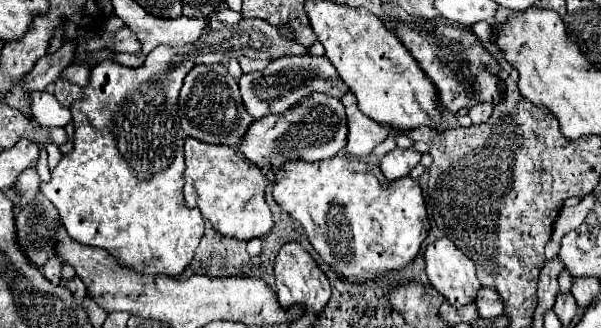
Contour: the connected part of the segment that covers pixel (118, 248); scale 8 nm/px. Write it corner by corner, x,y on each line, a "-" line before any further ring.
241,19
237,25
233,27
223,27
219,31
209,31
209,33
201,33
201,39
197,39
197,43
193,43
193,47
157,47
153,49
147,57
145,63
139,67
125,67
119,65
117,61
101,61
95,67
91,67
91,77
89,83
83,87
83,99
77,103
71,103
71,115
73,115
73,125
75,125
75,135
73,135
73,151
69,155
65,155
59,165
53,169
51,173
51,181
49,183
41,183
41,193
57,207
63,227
65,231
71,235
71,239
75,239
81,245
87,247
99,247
99,249
107,249
113,259
117,259
117,263
121,263
123,267
129,267
133,271
141,271
143,275
179,275
193,259
193,253
199,245
199,239
203,237
203,217
199,209
189,209
183,201
183,171
185,171
185,161
183,161
183,143
185,143
185,133
181,131
181,125
177,123
177,99
179,99
179,89
183,85
185,75
189,73
189,69
197,63
229,63
229,59
239,59
239,57
251,57
251,59
279,59
285,55
305,55
307,49
301,47
299,43
291,41
291,39
281,39
277,35
277,27
271,27
267,21
263,19

